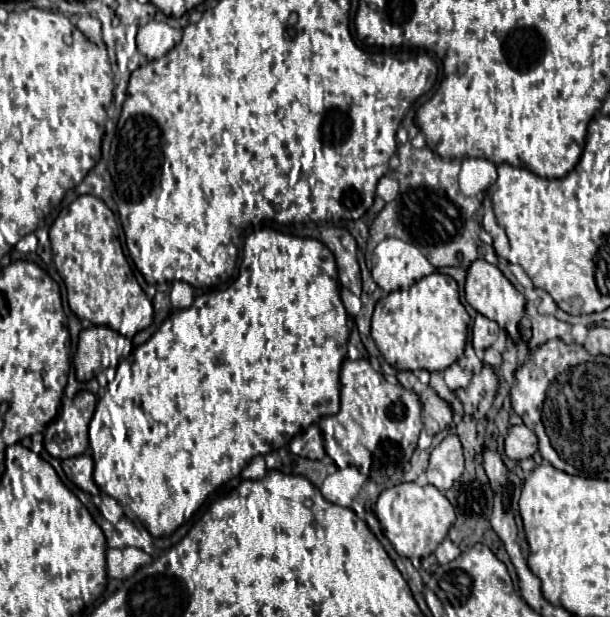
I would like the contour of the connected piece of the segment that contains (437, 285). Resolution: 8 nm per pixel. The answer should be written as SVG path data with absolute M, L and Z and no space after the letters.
M434 272L408 290L390 292L382 298L372 316L370 335L378 350L396 370L446 370L466 346L470 316L458 298L458 284L448 274Z

